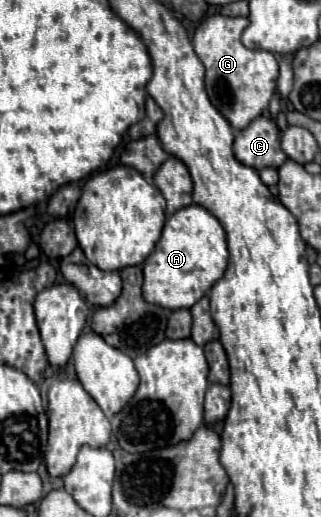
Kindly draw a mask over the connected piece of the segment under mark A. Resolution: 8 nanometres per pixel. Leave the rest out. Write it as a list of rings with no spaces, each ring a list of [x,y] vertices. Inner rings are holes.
[[[200,205],[176,211],[164,225],[156,249],[144,261],[144,299],[164,309],[190,309],[224,275],[228,247],[222,225]]]

